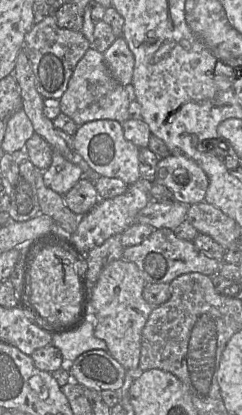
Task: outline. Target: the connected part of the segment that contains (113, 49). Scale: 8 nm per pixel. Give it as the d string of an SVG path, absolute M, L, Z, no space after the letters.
M117 37L103 56L110 73L121 85L132 84L135 58L124 37Z

